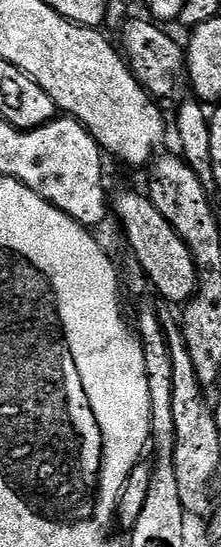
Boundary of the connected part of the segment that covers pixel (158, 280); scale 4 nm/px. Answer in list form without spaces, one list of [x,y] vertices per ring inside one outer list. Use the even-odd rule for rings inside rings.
[[[121,193],[117,197],[117,217],[121,220],[121,225],[125,228],[125,237],[129,240],[129,245],[137,255],[140,270],[145,274],[148,284],[153,285],[169,301],[184,303],[189,300],[197,291],[197,264],[193,262],[193,255],[187,243],[183,243],[181,236],[159,215],[159,211],[150,203],[148,196],[137,193]]]

